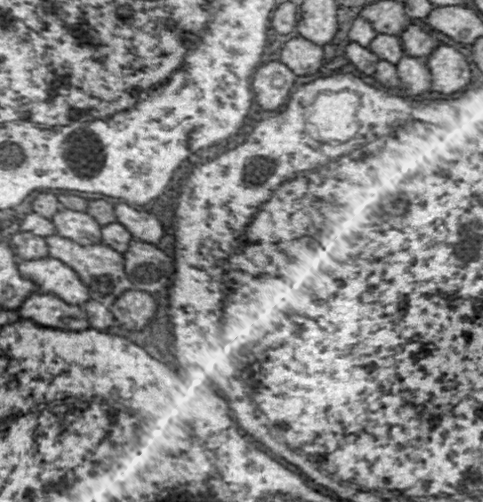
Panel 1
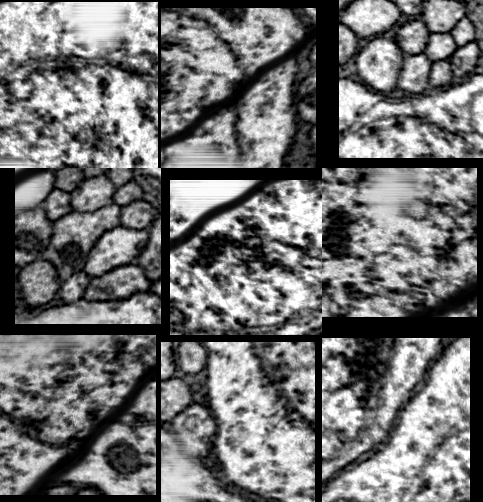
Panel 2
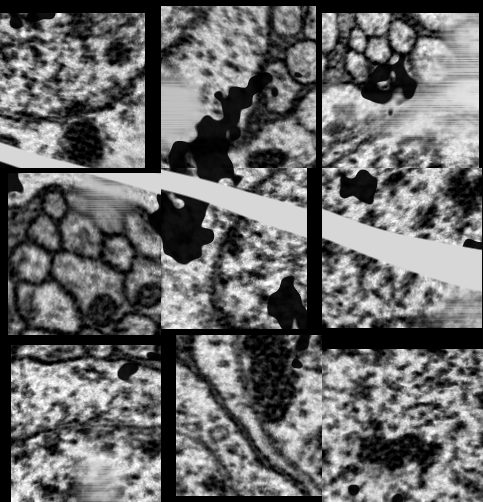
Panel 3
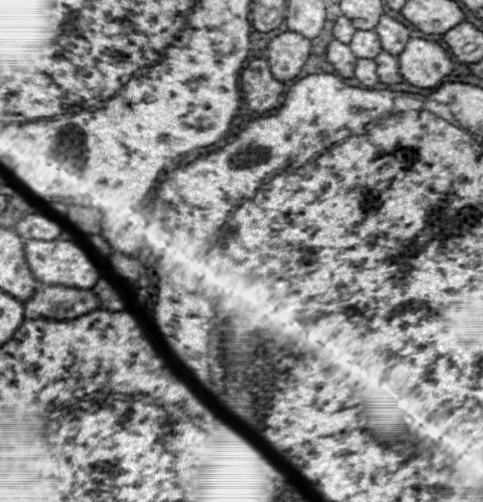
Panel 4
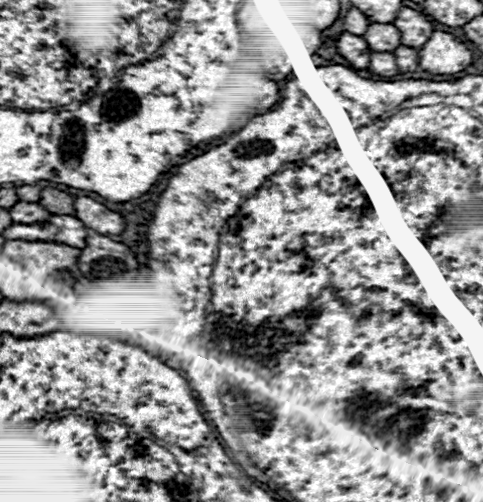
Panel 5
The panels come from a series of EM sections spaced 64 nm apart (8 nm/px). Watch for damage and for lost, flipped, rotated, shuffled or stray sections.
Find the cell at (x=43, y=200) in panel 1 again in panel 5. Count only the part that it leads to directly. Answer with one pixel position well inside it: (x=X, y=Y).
(x=7, y=199)

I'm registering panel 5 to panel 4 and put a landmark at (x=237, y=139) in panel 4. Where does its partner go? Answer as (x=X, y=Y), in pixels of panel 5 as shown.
(x=239, y=134)

